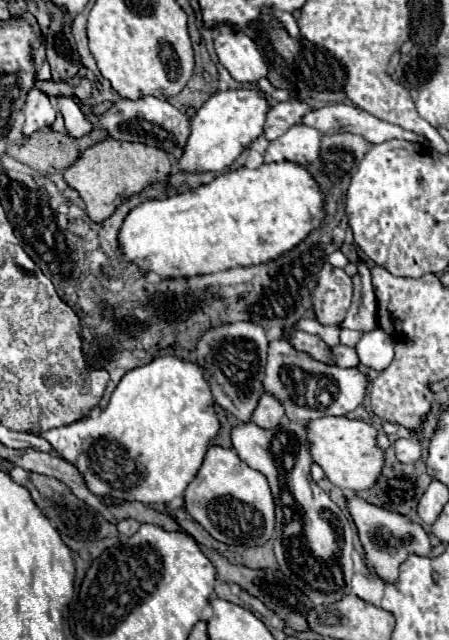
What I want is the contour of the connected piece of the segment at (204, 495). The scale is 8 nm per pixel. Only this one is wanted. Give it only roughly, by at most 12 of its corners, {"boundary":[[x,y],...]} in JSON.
{"boundary":[[209,446],[185,508],[215,540],[265,546],[267,478]]}

